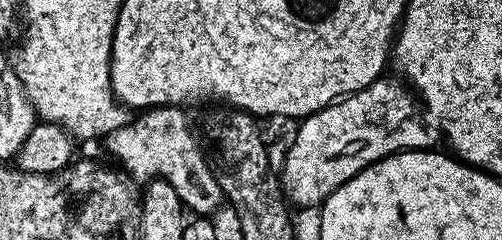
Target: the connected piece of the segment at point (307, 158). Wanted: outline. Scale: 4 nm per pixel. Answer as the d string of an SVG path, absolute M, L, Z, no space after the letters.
M379 77L362 91L354 91L353 94L338 99L328 107L319 109L314 115L304 116L300 120L295 141L290 143L285 151L287 152L285 164L279 167L281 189L285 192L286 200L294 208L313 206L316 208L324 203L331 193L335 193L339 185L351 181L351 177L359 174L364 167L370 167L372 163L386 159L389 155L395 155L399 151L419 151L434 146L434 132L423 118L423 111L416 94L404 82L396 83L393 79L385 78Z

